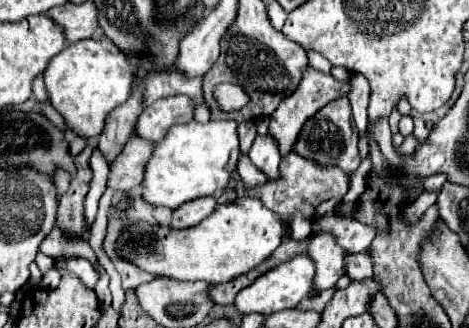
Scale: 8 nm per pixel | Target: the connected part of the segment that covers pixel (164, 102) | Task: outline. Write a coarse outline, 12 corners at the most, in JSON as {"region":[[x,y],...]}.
{"region":[[184,95],[140,113],[134,133],[158,143],[172,125],[192,121]]}

